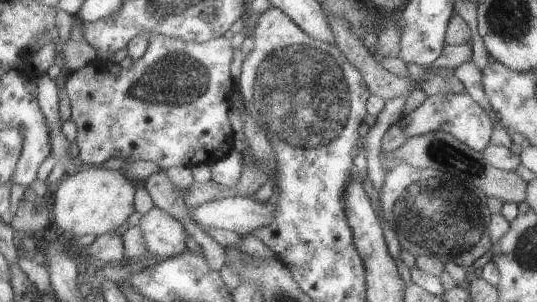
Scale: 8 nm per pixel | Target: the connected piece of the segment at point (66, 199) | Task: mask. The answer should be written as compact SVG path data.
M85 167L74 175L64 176L61 185L54 192L52 212L59 233L64 237L74 238L92 234L101 237L116 231L136 212L134 203L139 183L123 170L110 171L102 167Z

